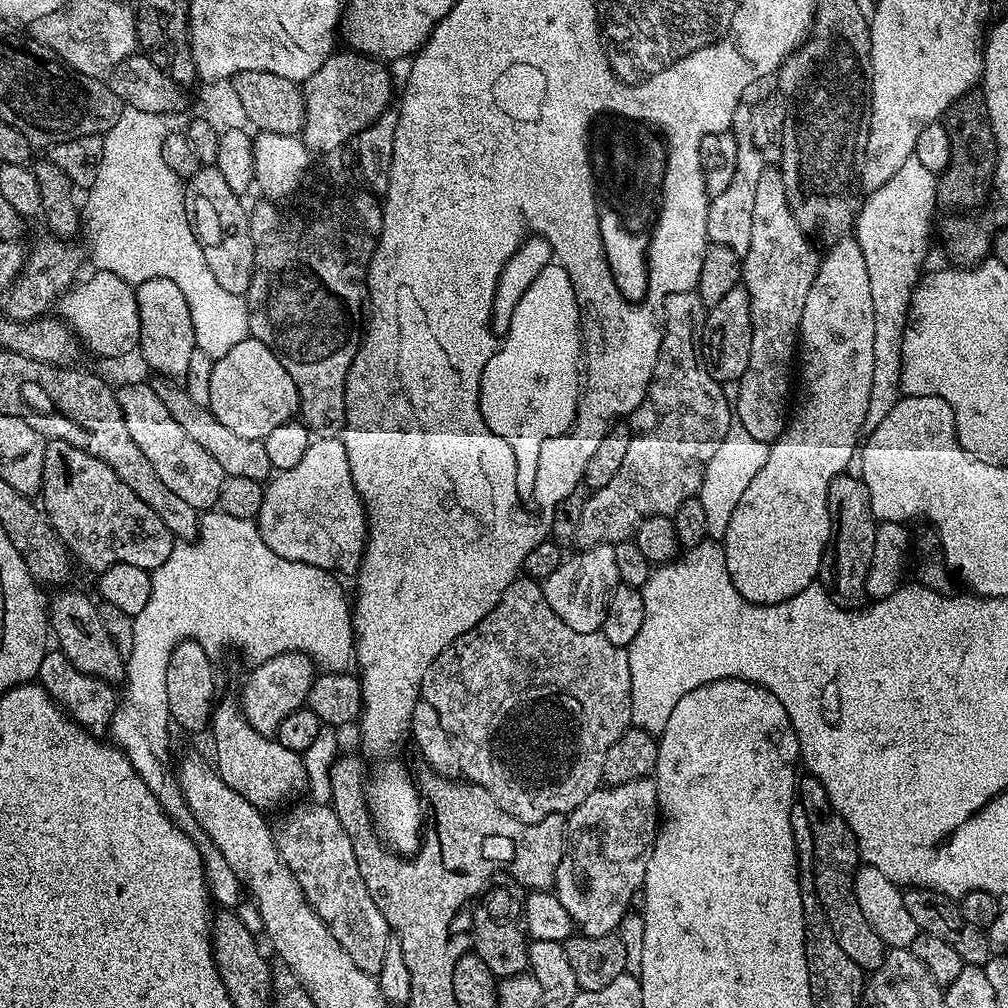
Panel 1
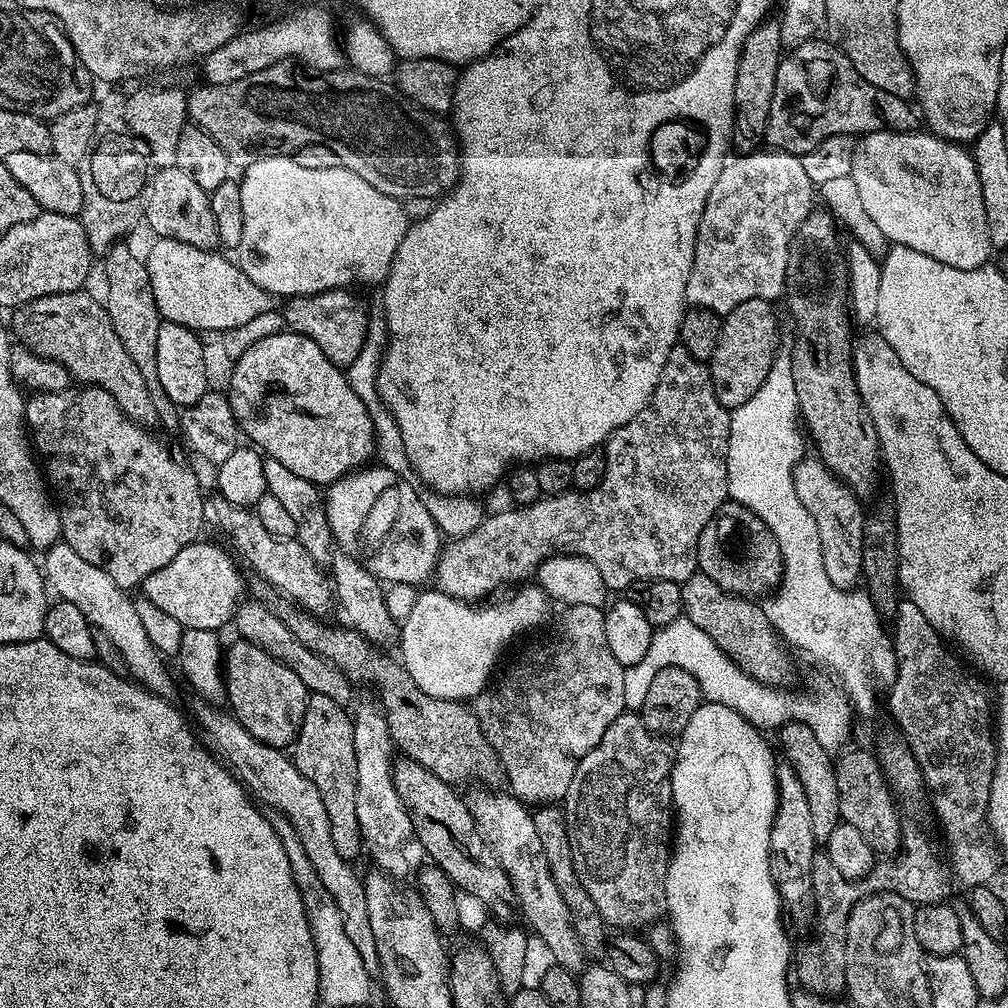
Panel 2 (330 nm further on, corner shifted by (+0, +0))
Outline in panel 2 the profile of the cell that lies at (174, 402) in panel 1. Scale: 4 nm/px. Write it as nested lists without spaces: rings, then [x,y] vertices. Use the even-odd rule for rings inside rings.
[[[124,242],[117,244],[103,257],[104,276],[108,279],[108,317],[114,326],[114,334],[118,334],[118,338],[122,338],[122,346],[126,346],[126,354],[130,354],[134,366],[142,370],[142,378],[146,378],[146,390],[150,390],[157,421],[175,429],[178,424],[178,409],[162,390],[162,382],[158,382],[158,330],[162,317],[156,305],[154,290],[150,286],[147,263],[141,257],[139,260],[126,245]]]

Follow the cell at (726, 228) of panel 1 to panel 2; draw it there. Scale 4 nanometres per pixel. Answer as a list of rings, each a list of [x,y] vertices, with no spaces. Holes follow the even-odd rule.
[[[757,150],[736,154],[725,163],[722,174],[718,174],[718,182],[714,182],[714,190],[706,198],[706,206],[700,215],[700,221],[696,227],[696,241],[694,242],[694,262],[690,266],[690,278],[686,278],[686,290],[684,291],[685,301],[693,308],[705,308],[723,318],[734,306],[742,302],[750,302],[750,298],[762,298],[769,302],[776,302],[784,296],[784,283],[788,277],[788,254],[792,250],[792,239],[796,232],[803,226],[804,220],[813,211],[812,196],[814,200],[814,185],[806,170],[802,166],[799,155],[792,155],[788,152],[775,150]]]

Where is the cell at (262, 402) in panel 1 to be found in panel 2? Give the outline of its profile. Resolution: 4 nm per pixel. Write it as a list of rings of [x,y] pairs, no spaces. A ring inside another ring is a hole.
[[[281,330],[278,334],[270,334],[270,338],[262,338],[262,342],[254,342],[254,346],[250,346],[250,350],[241,354],[231,367],[232,381],[229,382],[228,388],[226,387],[226,395],[232,407],[232,413],[241,433],[245,437],[249,436],[253,440],[249,441],[267,459],[282,462],[282,466],[287,466],[293,474],[298,474],[298,478],[306,478],[317,486],[333,484],[334,481],[341,480],[343,476],[365,467],[373,459],[376,439],[374,438],[374,426],[370,422],[370,414],[366,410],[362,398],[358,398],[358,394],[354,394],[354,390],[350,390],[350,382],[345,369],[339,368],[334,362],[330,362],[330,358],[326,358],[326,354],[322,354],[322,350],[318,350],[318,342],[291,330]]]

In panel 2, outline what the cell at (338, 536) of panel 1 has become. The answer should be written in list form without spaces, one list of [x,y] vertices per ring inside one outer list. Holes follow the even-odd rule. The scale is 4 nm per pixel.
[[[365,466],[349,475],[343,476],[341,480],[334,481],[333,484],[327,485],[326,499],[324,501],[324,509],[328,515],[328,525],[332,531],[333,541],[343,551],[349,552],[355,556],[357,560],[361,560],[366,566],[366,570],[370,570],[370,574],[374,574],[377,580],[388,584],[420,584],[423,580],[431,581],[436,570],[436,560],[439,558],[442,551],[442,533],[440,527],[434,522],[434,518],[430,518],[430,510],[426,510],[424,505],[423,495],[411,484],[411,479],[394,474],[394,470],[383,466]]]

